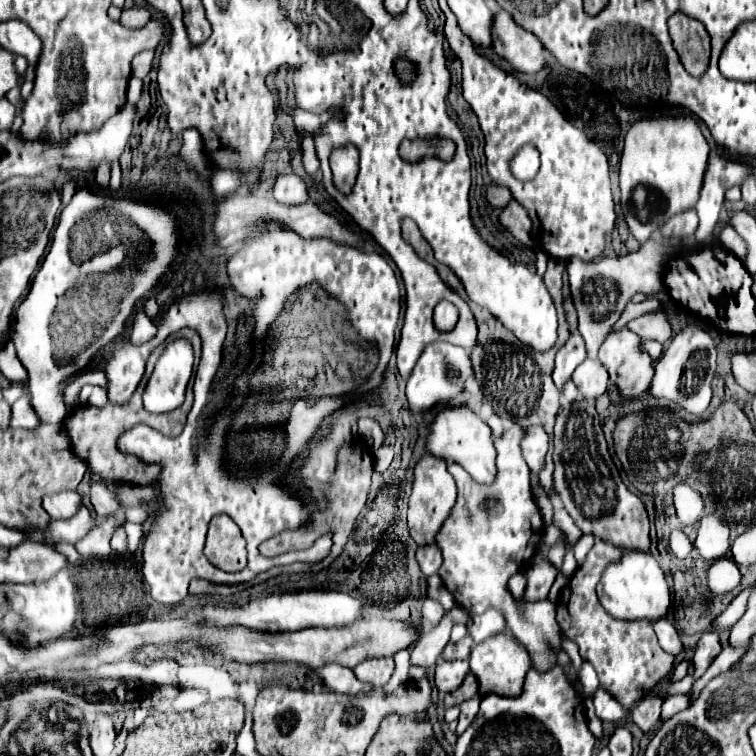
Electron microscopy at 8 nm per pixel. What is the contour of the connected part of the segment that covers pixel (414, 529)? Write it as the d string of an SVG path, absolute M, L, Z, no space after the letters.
M424 453L414 469L414 485L412 485L412 495L408 501L410 537L418 545L434 543L434 537L440 531L440 525L448 519L450 509L454 507L454 501L456 501L456 483L454 483L454 477L448 473L446 463L430 453Z

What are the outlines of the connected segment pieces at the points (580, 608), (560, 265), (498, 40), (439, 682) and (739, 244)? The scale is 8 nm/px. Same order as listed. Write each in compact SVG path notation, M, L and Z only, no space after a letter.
M596 539L594 547L588 551L586 561L574 571L570 581L560 593L556 621L560 625L562 637L574 641L580 649L584 661L588 661L600 679L600 687L608 691L624 709L634 707L642 701L652 689L670 675L674 669L674 655L660 649L656 633L648 621L622 621L614 619L600 605L596 597L596 585L604 573L604 569L612 561L620 561L620 553L624 549L610 545L606 541Z
M550 259L548 271L544 275L544 283L558 309L558 341L552 349L538 353L534 349L528 349L524 343L516 341L516 337L502 325L480 325L480 347L476 347L470 355L474 373L480 379L486 401L492 405L492 409L500 417L510 417L522 427L542 425L550 437L552 437L554 419L558 413L558 395L560 395L552 381L554 357L556 357L556 351L570 337L568 323L564 317L564 309L562 309L562 273L564 273L564 261Z
M506 11L496 13L494 21L496 23L492 25L492 47L502 59L512 65L514 71L538 73L548 67L548 61L544 57L544 45L534 33L516 25L512 15Z
M438 659L436 661L436 675L434 675L438 691L440 693L450 693L450 691L458 689L468 671L470 671L468 661L444 661L444 659Z
M726 227L720 233L720 243L724 245L724 249L728 249L730 253L734 253L734 257L738 257L738 259L746 257L746 243L742 241L742 237L732 227Z

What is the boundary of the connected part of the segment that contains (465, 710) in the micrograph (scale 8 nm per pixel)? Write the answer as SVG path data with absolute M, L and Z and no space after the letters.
M474 695L470 697L468 701L464 701L460 705L460 717L458 717L458 735L472 723L472 719L476 717L478 713L478 703L480 703L480 695Z

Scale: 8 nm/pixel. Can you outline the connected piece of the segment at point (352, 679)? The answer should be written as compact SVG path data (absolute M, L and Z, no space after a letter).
M324 665L322 669L318 669L322 683L332 689L332 691L340 691L340 693L348 693L348 695L356 695L356 693L368 693L374 691L374 685L366 685L362 681L356 679L356 675L352 673L352 669L342 667L342 665Z

